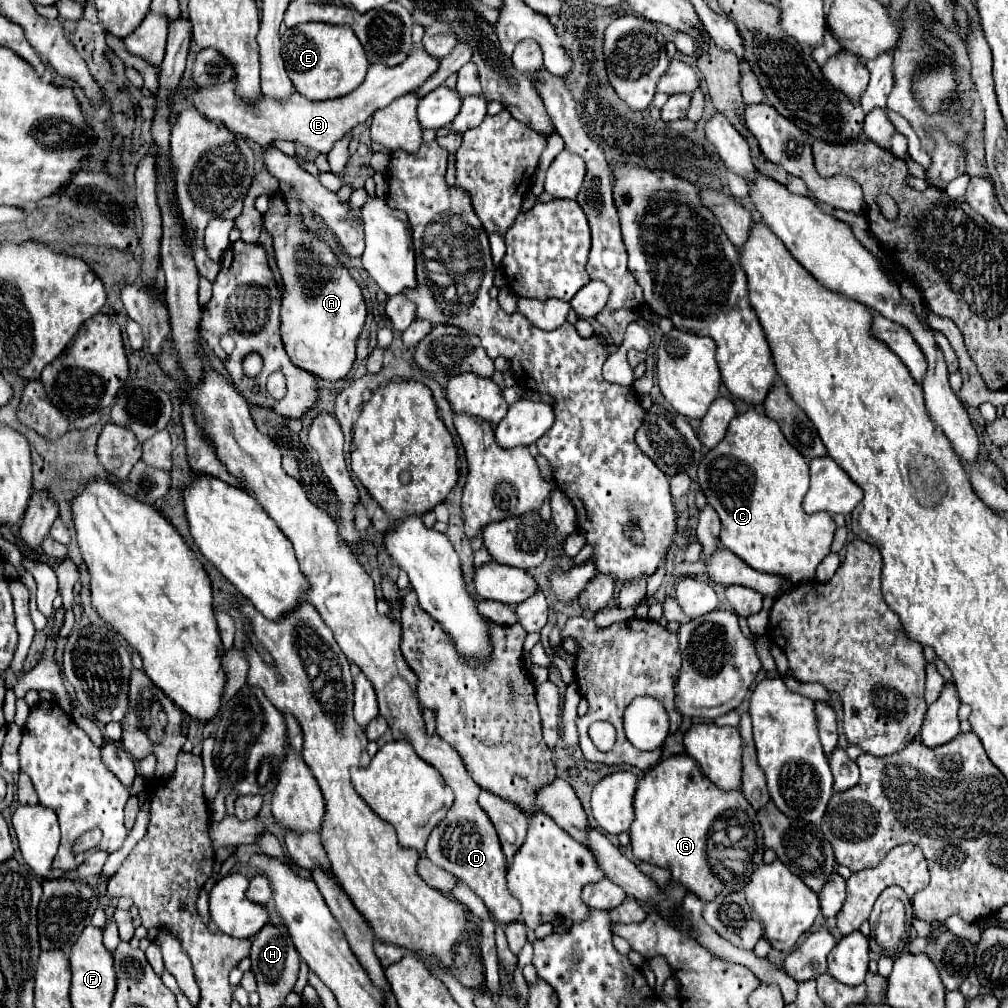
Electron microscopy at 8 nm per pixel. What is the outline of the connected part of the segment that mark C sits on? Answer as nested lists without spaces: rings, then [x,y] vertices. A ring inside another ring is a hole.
[[[758,411],[736,415],[722,443],[704,455],[698,467],[698,483],[708,503],[720,515],[720,545],[736,553],[752,569],[786,577],[794,585],[814,579],[818,563],[830,553],[836,523],[828,513],[806,513],[802,509],[802,499],[810,483],[808,461],[784,439],[776,421]]]

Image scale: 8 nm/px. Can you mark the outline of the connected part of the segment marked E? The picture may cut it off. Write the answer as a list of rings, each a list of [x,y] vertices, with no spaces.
[[[304,23],[288,29],[282,37],[282,57],[286,71],[296,87],[306,99],[324,101],[348,95],[360,81],[364,81],[368,71],[368,59],[358,37],[348,29],[348,25],[328,25],[328,23]]]

